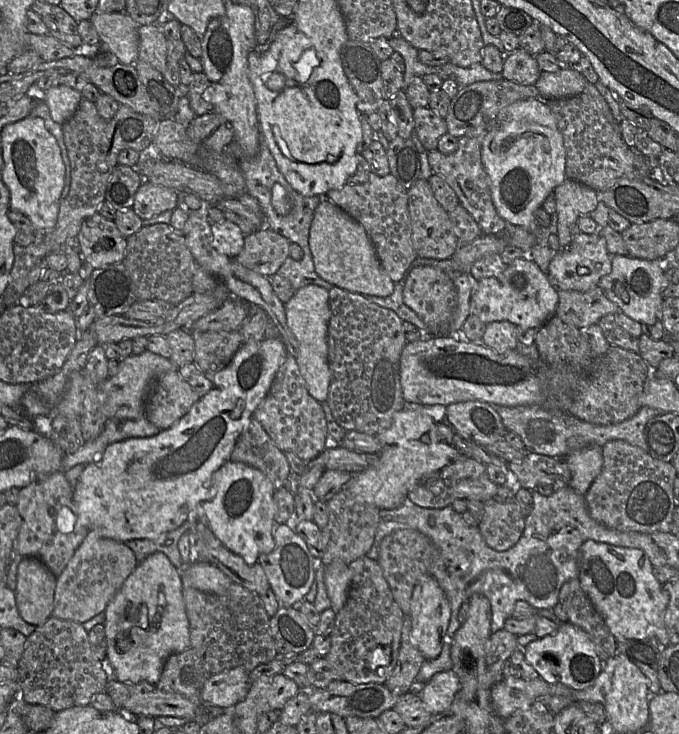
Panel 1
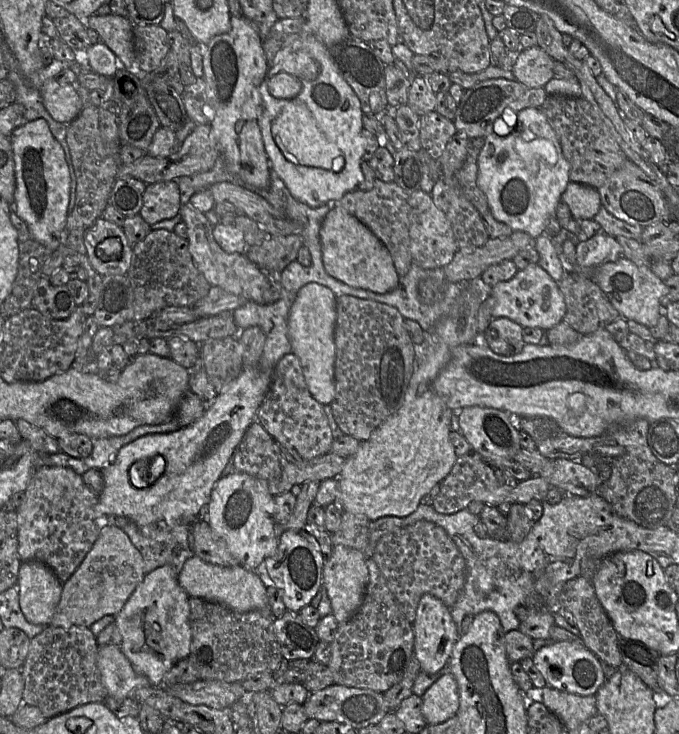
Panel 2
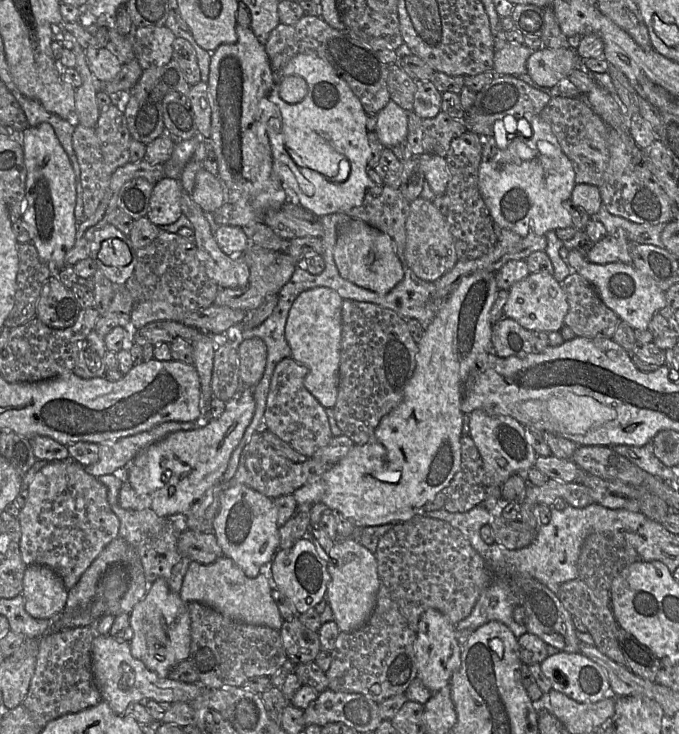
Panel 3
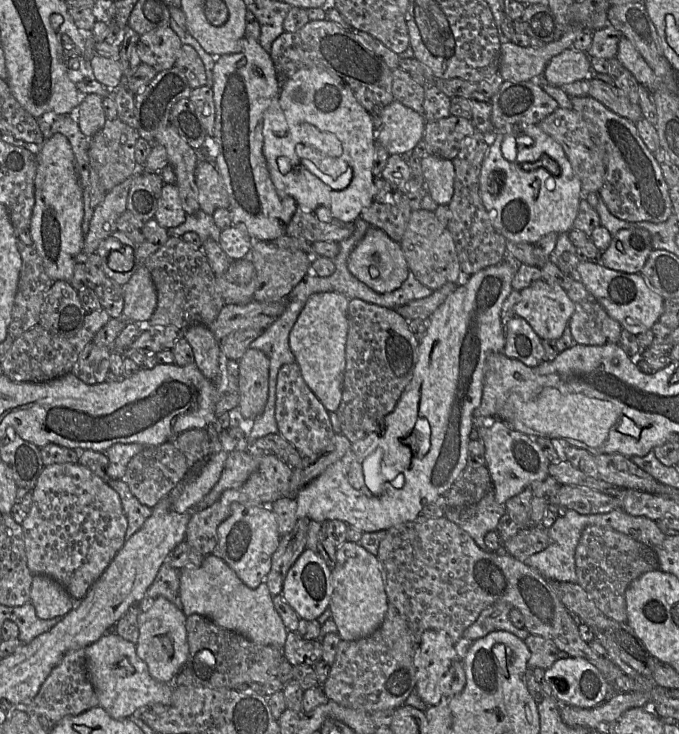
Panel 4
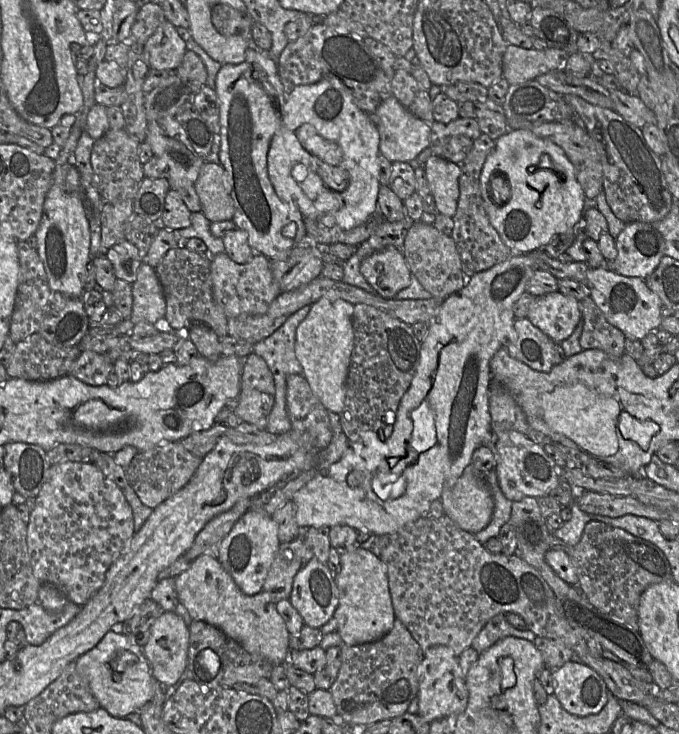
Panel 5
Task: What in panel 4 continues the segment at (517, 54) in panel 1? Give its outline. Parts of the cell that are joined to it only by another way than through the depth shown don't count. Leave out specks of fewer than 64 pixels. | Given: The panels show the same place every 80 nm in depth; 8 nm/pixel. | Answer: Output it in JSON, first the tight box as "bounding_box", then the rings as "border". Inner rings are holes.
{"bounding_box":[543,47,591,87],"border":[[[574,47],[554,56],[543,74],[547,82],[561,87],[564,84],[591,78],[590,56]]]}

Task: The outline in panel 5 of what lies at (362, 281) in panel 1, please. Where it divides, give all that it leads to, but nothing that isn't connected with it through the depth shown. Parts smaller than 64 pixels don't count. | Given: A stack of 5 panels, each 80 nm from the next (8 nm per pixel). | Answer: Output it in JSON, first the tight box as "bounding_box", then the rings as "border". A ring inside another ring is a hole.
{"bounding_box":[360,246,411,299],"border":[[[393,246],[374,252],[360,265],[360,272],[376,294],[393,299],[410,284],[411,272],[403,252]]]}

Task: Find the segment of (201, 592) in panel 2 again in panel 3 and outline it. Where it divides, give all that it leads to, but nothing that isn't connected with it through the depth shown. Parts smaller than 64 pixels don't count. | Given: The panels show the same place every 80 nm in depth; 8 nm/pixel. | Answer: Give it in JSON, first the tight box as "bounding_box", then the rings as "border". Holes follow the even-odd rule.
{"bounding_box":[181,556,284,631],"border":[[[222,556],[211,564],[190,562],[183,578],[181,599],[188,603],[199,602],[222,615],[243,623],[263,625],[279,631],[284,620],[271,597],[271,588],[265,576],[249,578],[230,558]]]}

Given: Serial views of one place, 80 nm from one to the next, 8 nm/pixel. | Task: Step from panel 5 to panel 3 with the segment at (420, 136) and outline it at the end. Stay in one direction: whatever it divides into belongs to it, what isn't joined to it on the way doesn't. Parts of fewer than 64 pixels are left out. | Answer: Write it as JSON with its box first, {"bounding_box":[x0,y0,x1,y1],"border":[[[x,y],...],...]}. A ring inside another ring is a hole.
{"bounding_box":[376,101,409,148],"border":[[[391,101],[377,114],[376,134],[387,148],[402,145],[408,133],[409,111]]]}

